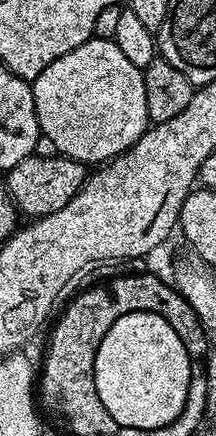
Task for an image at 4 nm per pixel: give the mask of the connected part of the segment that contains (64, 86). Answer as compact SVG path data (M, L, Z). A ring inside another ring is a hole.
M92 36L81 47L73 47L69 55L53 59L37 75L31 90L40 134L53 143L56 154L81 161L88 167L119 157L149 127L143 70L125 59L114 39L106 41Z

